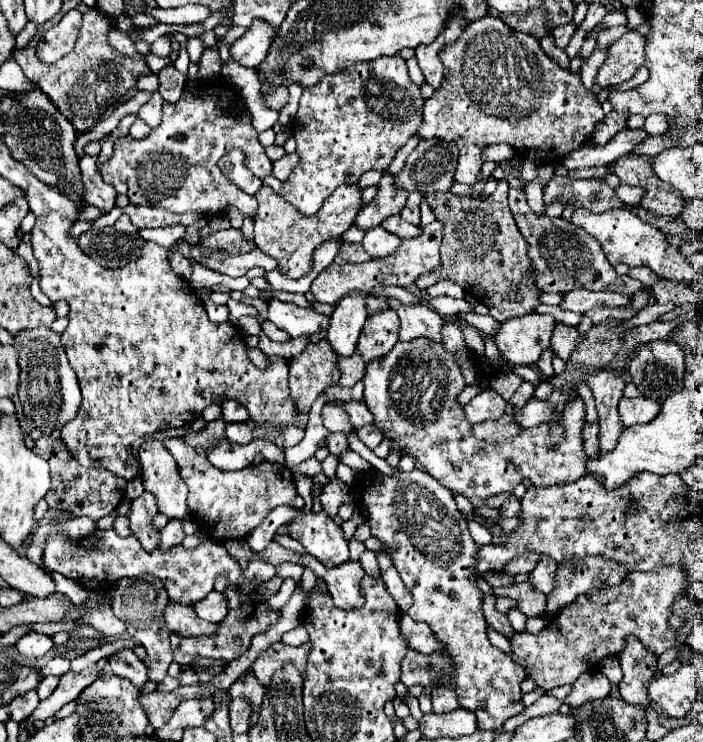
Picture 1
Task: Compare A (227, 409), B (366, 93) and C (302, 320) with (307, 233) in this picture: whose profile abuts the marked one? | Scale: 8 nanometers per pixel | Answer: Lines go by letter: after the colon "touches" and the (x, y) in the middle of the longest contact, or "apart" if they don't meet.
A: apart
B: touches (320, 206)
C: apart

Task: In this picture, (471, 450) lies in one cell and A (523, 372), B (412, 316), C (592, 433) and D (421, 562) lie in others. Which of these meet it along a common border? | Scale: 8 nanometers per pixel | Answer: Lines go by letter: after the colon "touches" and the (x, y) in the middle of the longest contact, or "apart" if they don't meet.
A: apart
B: touches (420, 337)
C: touches (583, 441)
D: touches (437, 480)

